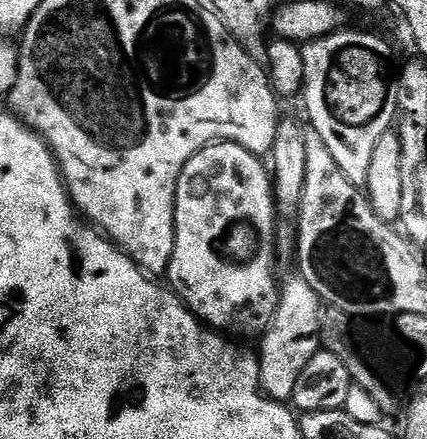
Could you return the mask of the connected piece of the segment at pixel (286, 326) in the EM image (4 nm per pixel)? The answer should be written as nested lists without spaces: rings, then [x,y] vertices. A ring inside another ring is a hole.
[[[294,274],[290,281],[283,283],[278,298],[278,309],[271,318],[270,327],[261,337],[263,361],[270,360],[269,364],[262,364],[261,391],[271,400],[289,401],[293,394],[293,384],[296,376],[312,361],[313,356],[323,347],[321,335],[324,305],[317,294],[308,286],[301,275]]]

